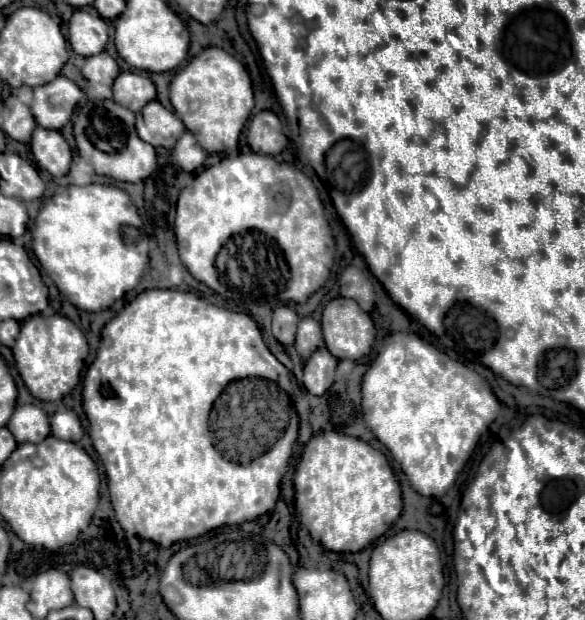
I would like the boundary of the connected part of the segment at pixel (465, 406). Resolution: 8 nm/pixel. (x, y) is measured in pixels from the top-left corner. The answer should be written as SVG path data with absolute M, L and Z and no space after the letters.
M397 332L397 334L393 334L393 336L387 338L385 348L379 352L379 356L373 360L373 364L369 366L369 370L367 370L365 376L363 376L361 396L363 396L363 420L365 420L365 424L373 430L373 434L377 436L377 440L391 452L393 460L401 466L401 470L403 470L405 476L409 478L413 490L417 490L417 492L423 494L423 496L433 496L433 498L441 498L441 496L453 486L457 474L463 470L465 462L469 460L471 452L475 450L475 446L477 446L481 434L483 434L483 432L489 428L489 424L497 418L499 408L501 408L501 404L499 404L499 400L495 398L495 394L491 392L491 386L487 384L487 380L481 378L475 370L467 368L467 366L461 364L461 362L451 360L445 352L441 352L441 350L437 350L435 346L423 342L419 336L411 336L411 334L405 334L405 332Z

